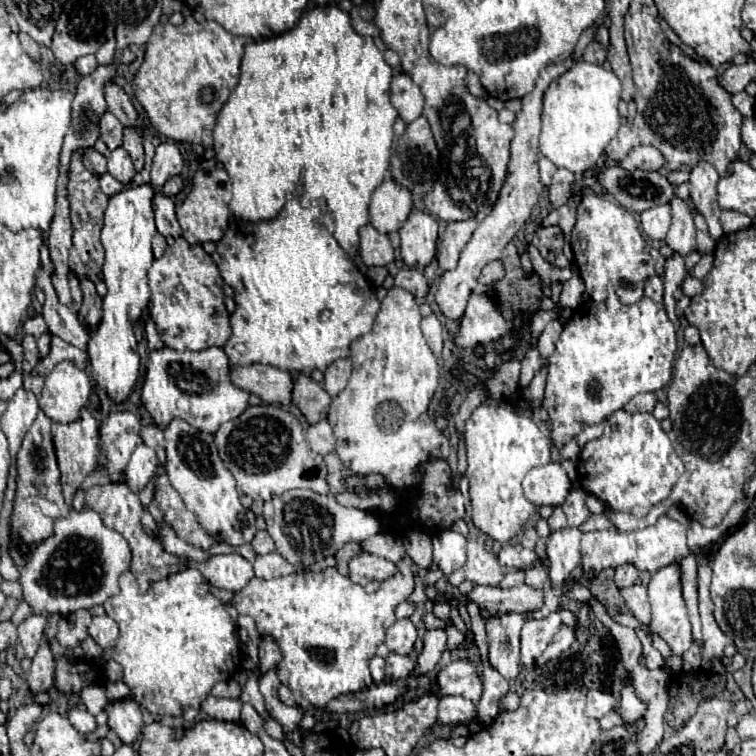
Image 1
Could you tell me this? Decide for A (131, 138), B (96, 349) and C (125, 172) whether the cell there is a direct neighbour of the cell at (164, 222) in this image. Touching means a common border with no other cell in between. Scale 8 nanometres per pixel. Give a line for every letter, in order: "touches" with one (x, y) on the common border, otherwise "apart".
A: apart
B: touches (154, 212)
C: apart

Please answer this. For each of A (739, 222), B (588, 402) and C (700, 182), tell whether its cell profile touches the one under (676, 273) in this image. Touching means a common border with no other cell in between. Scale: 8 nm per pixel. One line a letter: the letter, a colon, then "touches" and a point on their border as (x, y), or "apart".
A: apart
B: touches (669, 316)
C: apart

